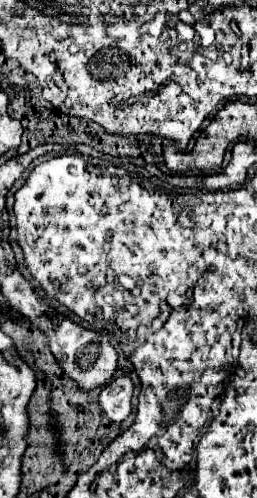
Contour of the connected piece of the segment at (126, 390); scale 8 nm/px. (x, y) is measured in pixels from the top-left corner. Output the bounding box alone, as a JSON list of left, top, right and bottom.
[99,376,133,424]

